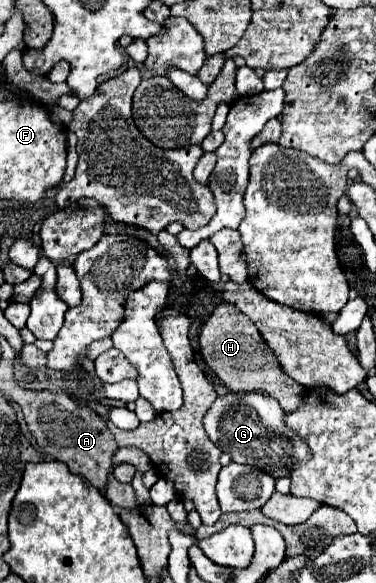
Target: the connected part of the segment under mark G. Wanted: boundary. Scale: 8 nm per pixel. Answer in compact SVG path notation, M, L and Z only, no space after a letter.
M229 392L213 402L211 410L207 410L203 418L203 424L211 442L221 452L227 452L233 462L257 466L277 480L289 476L297 462L309 458L309 446L305 446L305 442L301 442L301 438L297 438L289 426L285 426L285 418L287 412L281 410L279 402L267 394Z

